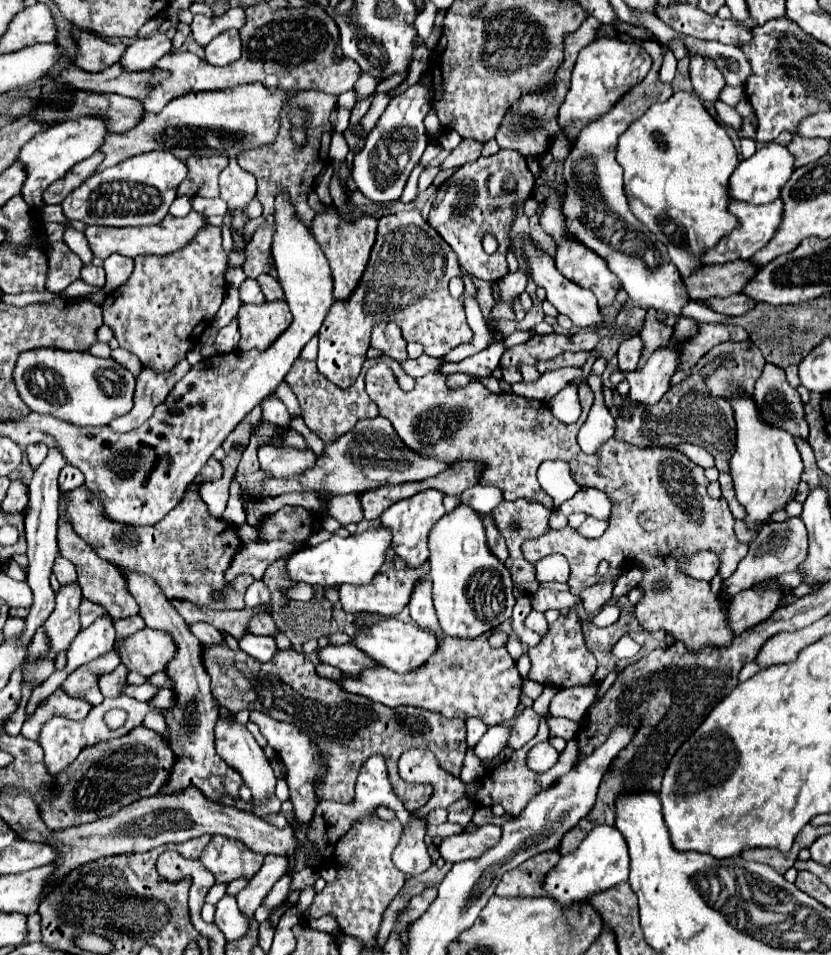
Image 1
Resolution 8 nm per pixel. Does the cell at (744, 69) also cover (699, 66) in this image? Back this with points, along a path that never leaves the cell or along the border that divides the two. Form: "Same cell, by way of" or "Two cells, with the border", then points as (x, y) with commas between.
Two cells, with the border (690, 54), (702, 55), (712, 59), (713, 63), (716, 63), (716, 66), (720, 69), (725, 85)

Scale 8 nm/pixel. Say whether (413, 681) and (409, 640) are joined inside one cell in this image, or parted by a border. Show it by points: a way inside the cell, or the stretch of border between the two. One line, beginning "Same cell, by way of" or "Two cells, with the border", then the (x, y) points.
Two cells, with the border (379, 665), (399, 673), (419, 671), (435, 655), (439, 645)

